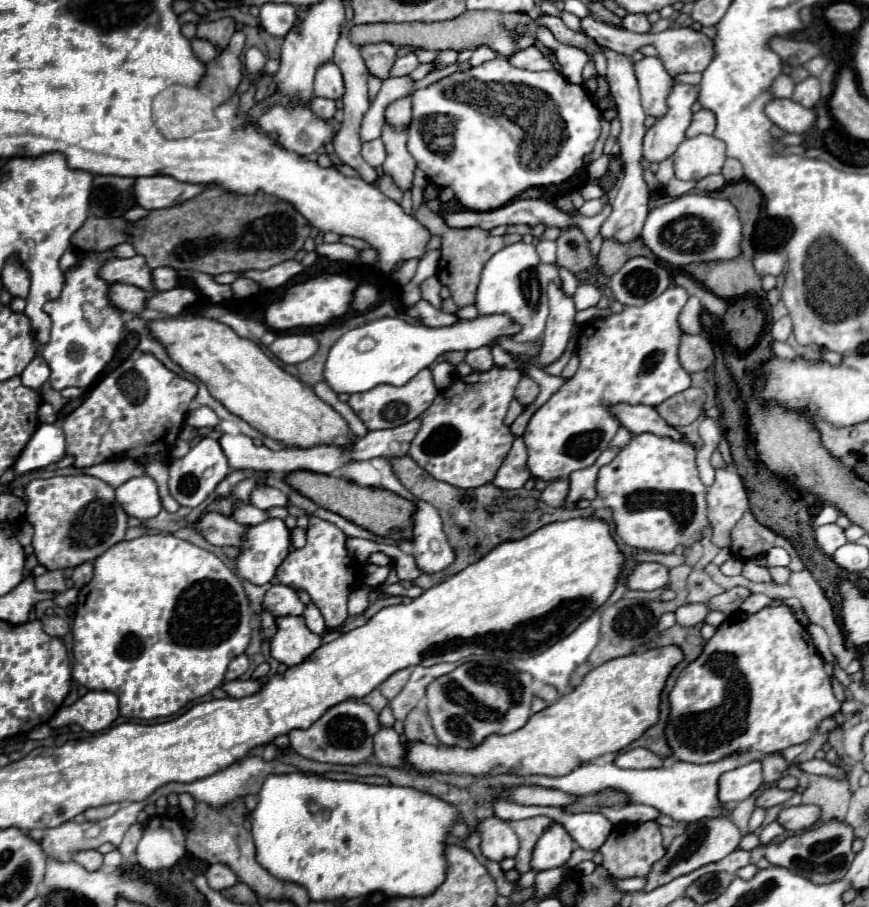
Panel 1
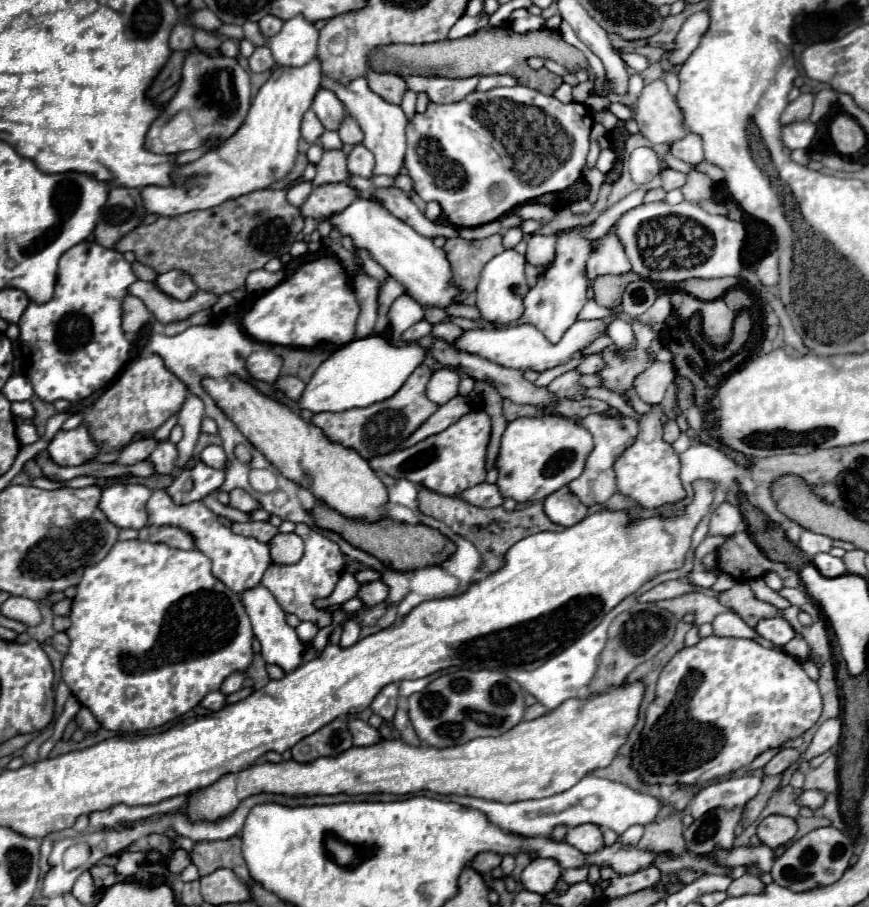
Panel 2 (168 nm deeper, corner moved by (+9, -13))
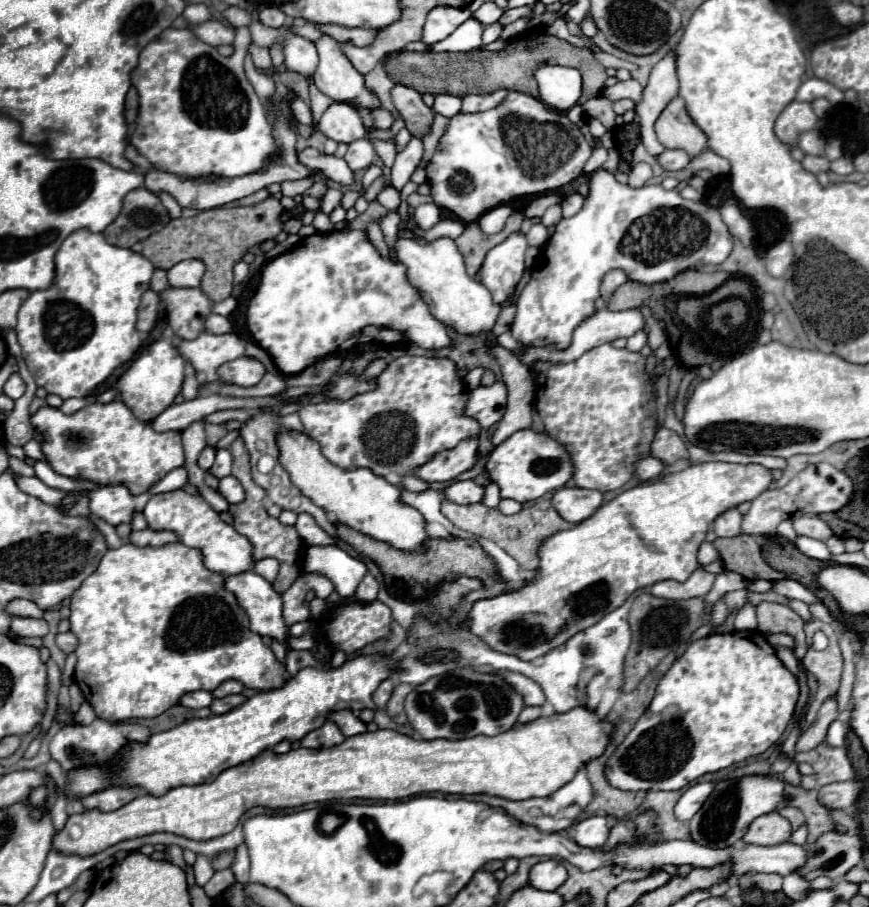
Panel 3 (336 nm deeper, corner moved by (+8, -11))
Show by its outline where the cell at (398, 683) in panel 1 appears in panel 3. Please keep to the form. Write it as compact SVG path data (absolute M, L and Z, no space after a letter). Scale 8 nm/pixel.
M383 680L381 684L379 684L379 688L373 692L373 702L377 704L377 708L385 708L385 704L387 704L387 700L391 698L391 692L393 692L393 680Z

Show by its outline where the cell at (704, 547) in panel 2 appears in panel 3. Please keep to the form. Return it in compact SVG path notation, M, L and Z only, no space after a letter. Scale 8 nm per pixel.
M811 464L801 470L787 486L765 490L759 498L751 502L751 510L747 514L747 522L743 522L743 532L753 536L775 536L775 528L781 520L795 518L799 514L823 514L841 510L853 492L853 480L839 468L831 464Z

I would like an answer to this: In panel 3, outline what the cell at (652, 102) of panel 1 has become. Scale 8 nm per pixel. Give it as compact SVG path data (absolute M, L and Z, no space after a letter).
M675 98L661 114L661 118L655 124L657 138L665 148L681 148L691 158L701 154L703 150L709 150L705 132L691 120L691 116L685 110L683 98Z

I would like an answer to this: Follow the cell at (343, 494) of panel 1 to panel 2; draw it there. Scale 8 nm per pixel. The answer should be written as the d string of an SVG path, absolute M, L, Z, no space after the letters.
M326 504L314 506L310 510L310 514L314 516L318 528L326 528L326 530L332 530L332 532L340 534L352 546L356 546L356 548L360 548L360 550L376 556L388 568L394 568L394 570L414 570L414 568L434 566L438 562L446 560L454 552L452 540L448 540L438 530L434 530L430 526L424 526L424 524L404 524L404 522L396 522L396 520L390 520L390 518L382 518L378 522L346 518L340 512L328 508Z

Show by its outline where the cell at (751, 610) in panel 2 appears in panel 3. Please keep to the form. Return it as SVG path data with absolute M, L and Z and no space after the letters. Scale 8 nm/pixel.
M761 602L761 604L757 604L757 620L759 620L759 630L763 634L785 632L785 634L795 636L795 640L797 640L795 656L797 658L805 656L805 648L807 648L805 632L803 632L805 622L789 606L775 604L775 602Z

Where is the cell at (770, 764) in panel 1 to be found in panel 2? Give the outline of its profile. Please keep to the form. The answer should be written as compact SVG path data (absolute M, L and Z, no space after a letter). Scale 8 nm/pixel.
M782 748L766 766L764 766L764 776L778 776L782 774L788 766L792 766L794 762L800 760L800 752L798 750L790 750L790 748Z

